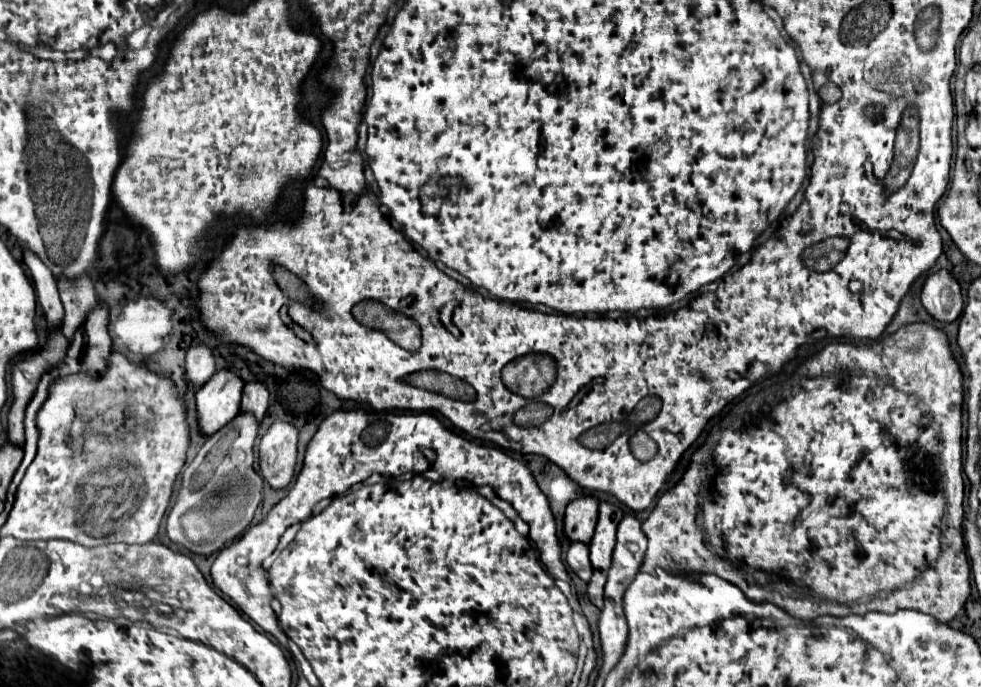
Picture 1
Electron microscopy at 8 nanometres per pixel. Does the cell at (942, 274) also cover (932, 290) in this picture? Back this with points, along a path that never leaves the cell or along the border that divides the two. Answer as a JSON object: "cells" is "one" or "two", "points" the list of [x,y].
{"cells":"one","points":[[940,282]]}

